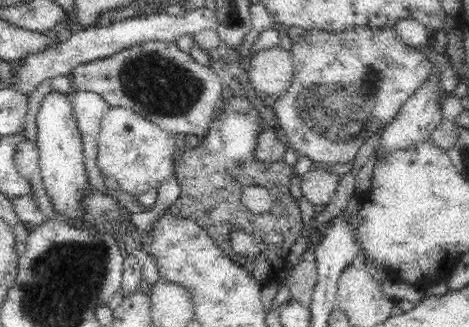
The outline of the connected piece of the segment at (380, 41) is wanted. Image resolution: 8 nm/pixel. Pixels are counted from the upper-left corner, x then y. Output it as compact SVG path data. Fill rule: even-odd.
M354 27L342 34L310 30L302 42L292 44L290 53L294 63L294 80L288 92L278 97L274 104L279 128L297 156L306 156L312 162L329 166L354 162L366 139L375 129L382 131L393 121L403 105L428 82L433 70L425 49L406 45L395 29Z

